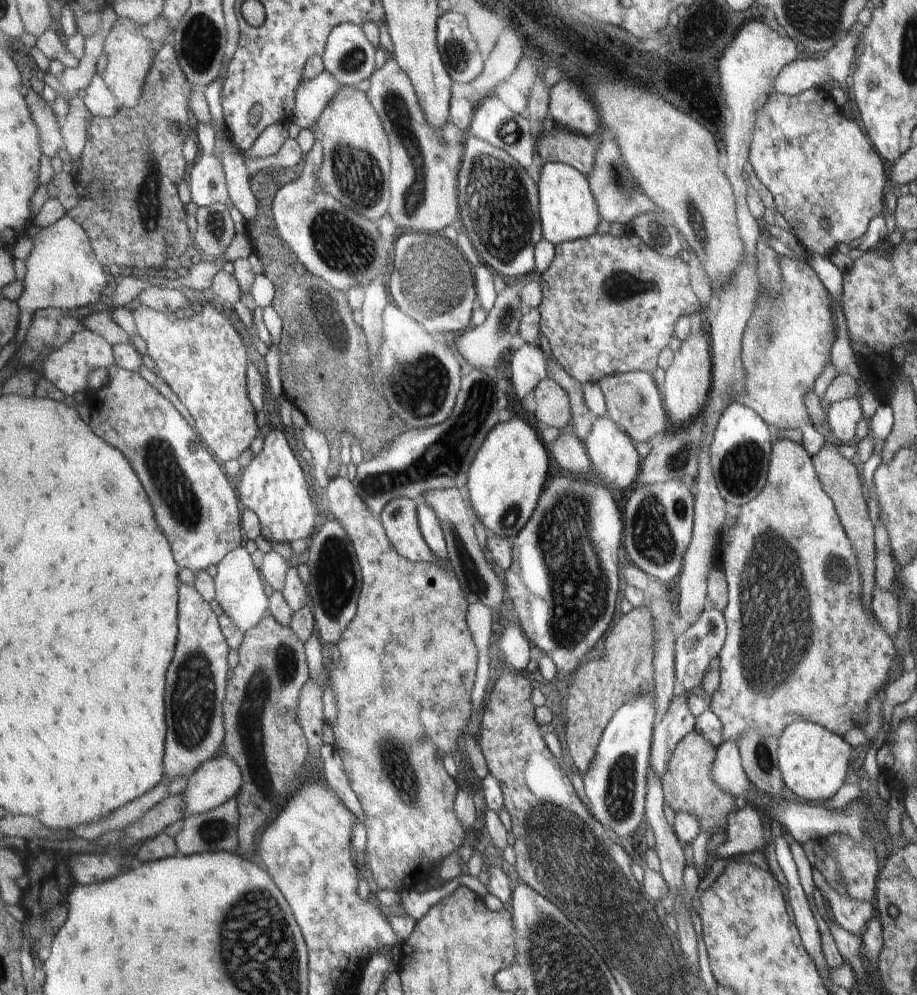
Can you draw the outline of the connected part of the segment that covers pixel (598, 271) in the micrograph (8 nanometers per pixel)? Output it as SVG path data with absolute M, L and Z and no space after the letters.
M628 229L625 235L618 237L614 234L596 234L593 237L581 239L578 241L562 242L557 245L557 256L552 266L541 276L536 276L543 288L544 301L539 307L543 315L541 329L551 344L552 352L555 359L564 366L564 370L576 378L582 384L588 382L601 383L604 378L612 375L632 373L632 372L652 372L658 370L659 359L662 352L671 346L672 338L676 336L676 324L682 316L686 314L694 314L694 312L703 312L700 302L694 294L694 288L690 278L690 266L680 256L678 258L668 258L668 256L660 254L653 247L648 246L644 240Z

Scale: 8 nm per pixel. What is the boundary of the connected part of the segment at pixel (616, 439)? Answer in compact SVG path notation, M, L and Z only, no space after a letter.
M610 416L597 418L592 434L588 436L587 450L594 462L596 475L606 484L614 484L620 490L628 490L632 484L638 484L640 470L642 470L642 458L640 452L634 444L634 440L629 434L620 432L620 427L616 426Z

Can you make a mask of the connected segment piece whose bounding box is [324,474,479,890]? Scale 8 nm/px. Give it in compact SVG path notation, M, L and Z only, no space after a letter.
M344 474L334 479L330 487L326 490L324 510L332 513L338 522L346 528L350 534L352 542L356 548L364 576L363 592L360 600L360 610L354 622L350 624L342 640L338 642L337 648L340 650L340 659L338 662L330 660L328 672L334 682L336 698L338 698L338 722L332 725L335 735L333 745L338 752L342 752L346 770L350 778L354 791L358 794L366 814L367 834L369 841L366 850L366 865L372 869L375 882L379 885L379 890L388 890L396 882L396 870L402 870L402 858L428 858L428 854L454 854L468 840L468 833L464 830L460 818L457 814L457 804L459 799L458 782L448 774L445 766L446 754L455 752L460 748L470 724L470 718L474 713L472 708L473 693L478 682L478 646L474 642L473 631L470 630L468 623L470 602L466 598L465 588L458 578L458 572L452 564L452 560L441 560L439 562L417 562L409 560L397 552L393 542L387 534L384 523L381 518L372 514L368 504L360 498L356 486L352 480L349 480Z

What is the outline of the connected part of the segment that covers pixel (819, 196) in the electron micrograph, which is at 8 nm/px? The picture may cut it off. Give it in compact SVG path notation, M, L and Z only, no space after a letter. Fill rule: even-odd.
M813 87L811 90L806 90L806 92L795 96L787 96L779 93L770 94L768 100L766 100L766 104L758 110L756 122L754 122L754 133L752 134L752 142L750 142L749 160L758 180L772 193L778 212L792 226L794 237L796 236L799 244L809 253L830 257L830 252L834 252L838 244L856 244L868 232L870 220L876 216L881 216L882 212L884 212L882 198L885 195L889 183L886 180L884 164L882 163L881 157L869 140L869 137L862 132L860 126L855 121L845 118L843 108L838 107L828 90L824 90L822 87ZM824 219L827 219L826 226L832 226L830 229L819 228L821 220Z

